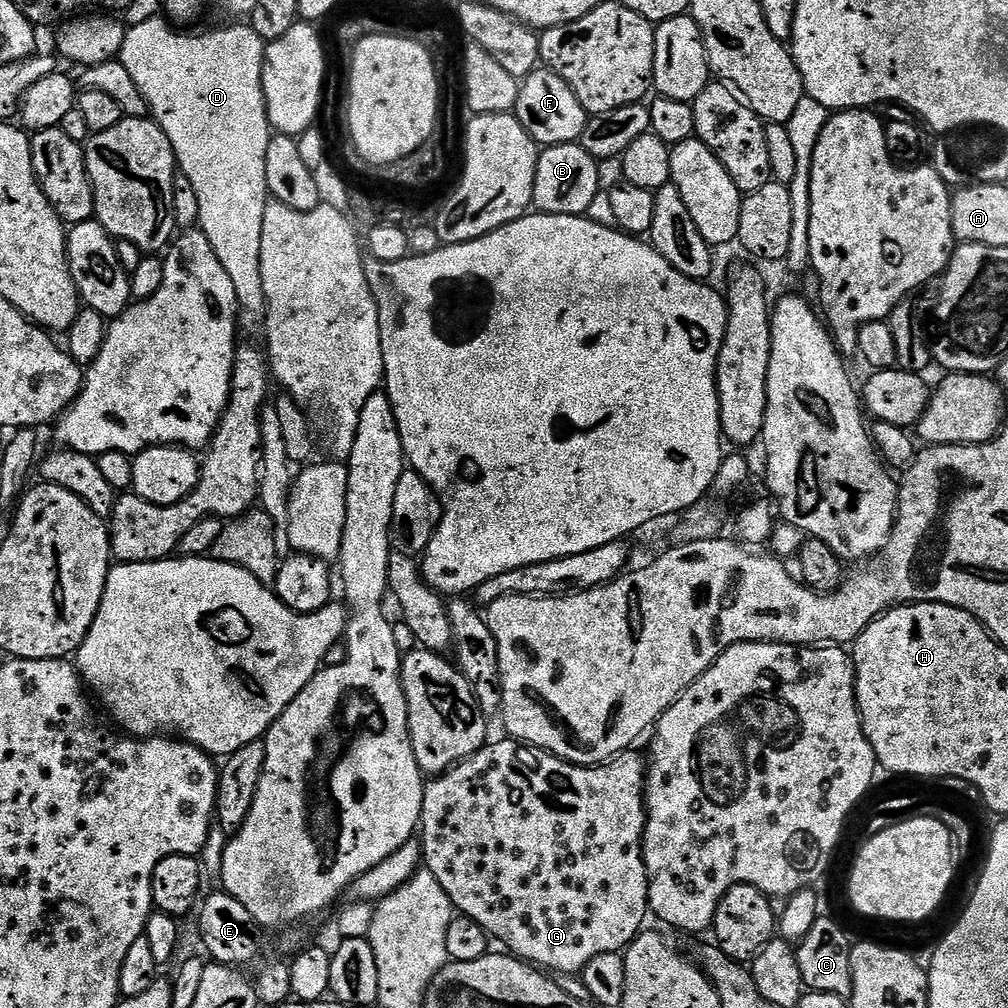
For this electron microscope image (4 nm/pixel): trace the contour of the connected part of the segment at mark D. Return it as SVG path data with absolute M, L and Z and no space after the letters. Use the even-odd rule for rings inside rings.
M155 18L129 27L118 59L122 66L126 66L130 78L134 78L138 90L142 90L151 119L156 121L166 138L170 138L179 175L190 178L190 186L194 186L200 215L198 228L206 234L206 238L210 238L210 246L214 246L218 262L222 262L226 274L230 274L230 282L234 282L239 327L259 329L268 307L262 290L260 259L262 214L266 214L266 206L270 203L266 150L270 150L274 135L272 124L268 121L266 94L262 86L266 42L248 22L232 22L234 24L229 28L220 28L217 32L187 36L184 32L175 32L171 28L173 25L162 19Z

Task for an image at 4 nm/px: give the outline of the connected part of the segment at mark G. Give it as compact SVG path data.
M511 738L503 739L498 741L497 744L492 744L493 742L485 743L484 747L478 749L470 758L466 758L461 764L455 764L450 771L443 772L441 776L431 777L425 783L424 797L422 798L422 814L420 815L420 827L418 829L418 839L422 845L423 867L430 874L434 874L434 878L438 878L438 883L442 885L442 890L446 890L453 909L459 915L469 916L474 922L478 922L478 926L482 926L482 930L487 932L495 943L497 940L498 943L505 944L508 947L505 949L511 955L535 966L537 969L547 970L552 974L583 973L585 966L594 958L598 958L598 954L610 954L611 952L623 953L628 945L640 935L642 929L645 927L644 919L649 919L650 916L650 909L648 907L648 875L646 874L646 866L644 865L644 824L648 821L648 814L644 807L644 781L646 779L645 757L643 755L640 757L636 753L636 750L629 750L627 752L621 752L615 760L609 760L595 766L585 766L583 764L570 764L566 760L560 760L556 756L552 756L549 752L542 752L538 748L519 743Z

